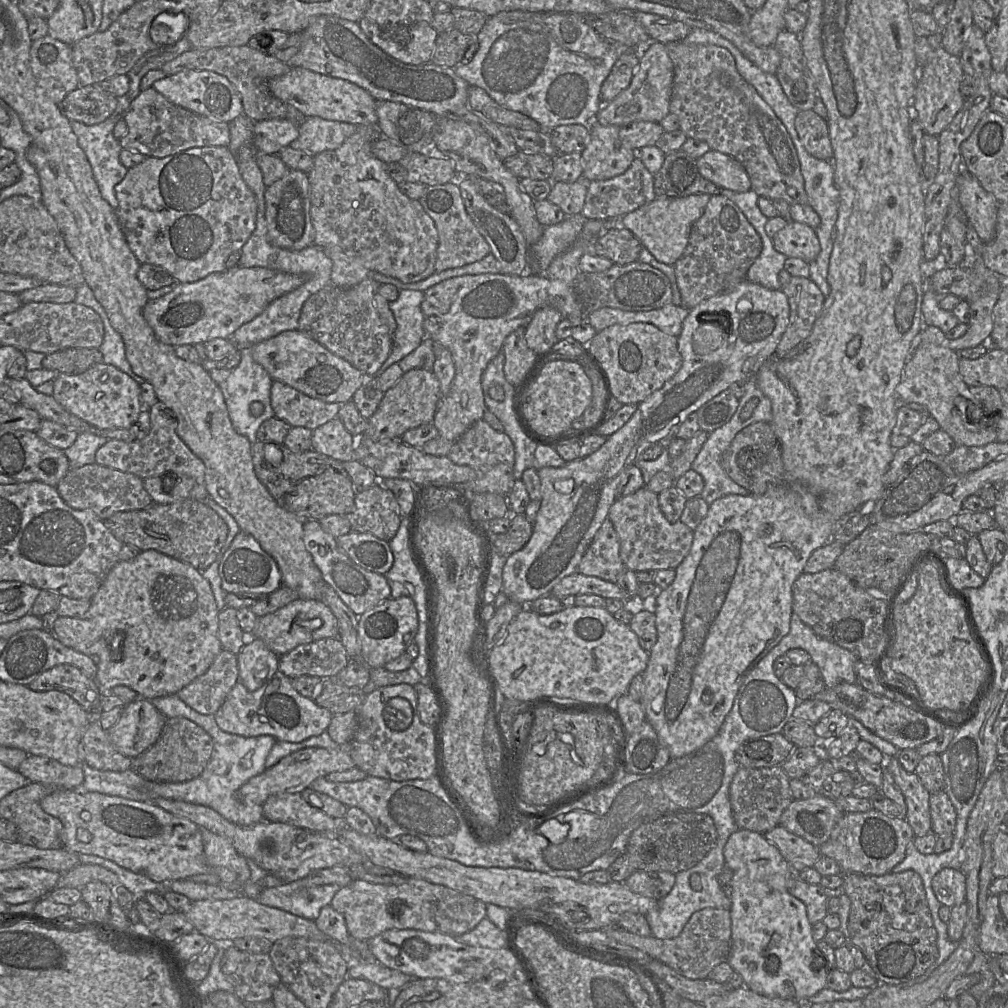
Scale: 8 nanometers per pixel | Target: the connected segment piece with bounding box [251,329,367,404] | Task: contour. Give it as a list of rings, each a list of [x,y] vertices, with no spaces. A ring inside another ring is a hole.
[[[299,329],[283,331],[253,345],[251,354],[273,380],[280,381],[311,398],[327,403],[344,404],[351,401],[355,391],[367,378],[348,361],[333,354]]]

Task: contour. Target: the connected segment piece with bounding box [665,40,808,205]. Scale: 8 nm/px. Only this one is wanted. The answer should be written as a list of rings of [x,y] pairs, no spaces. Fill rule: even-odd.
[[[674,41],[665,45],[673,63],[674,79],[670,112],[678,117],[680,130],[688,138],[706,142],[712,150],[727,154],[745,168],[751,189],[769,200],[783,199],[788,204],[808,204],[800,161],[792,139],[772,108],[738,72],[732,54],[721,46]]]

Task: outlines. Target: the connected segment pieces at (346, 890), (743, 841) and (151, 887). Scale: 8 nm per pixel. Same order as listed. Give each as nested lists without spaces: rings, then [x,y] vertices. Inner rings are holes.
[[[407,878],[399,885],[354,879],[342,886],[330,905],[341,913],[352,939],[368,941],[388,929],[417,929],[460,936],[486,917],[486,904],[473,896],[424,879]]]
[[[738,829],[732,833],[723,852],[725,866],[733,873],[729,965],[742,976],[744,985],[758,994],[795,1001],[815,995],[826,987],[829,968],[812,937],[812,924],[808,920],[805,904],[787,890],[787,881],[793,876],[792,868],[763,834],[750,830]]]
[[[91,854],[77,855],[82,864],[97,864],[115,873],[119,878],[120,885],[128,889],[136,899],[144,899],[148,892],[164,895],[167,891],[170,891],[169,883],[171,882],[152,881],[145,875],[134,873],[100,856]]]

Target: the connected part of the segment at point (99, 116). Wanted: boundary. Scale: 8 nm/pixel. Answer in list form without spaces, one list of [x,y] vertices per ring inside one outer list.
[[[99,84],[79,86],[59,104],[61,112],[70,120],[95,125],[107,119],[115,110],[117,97],[104,91]]]

